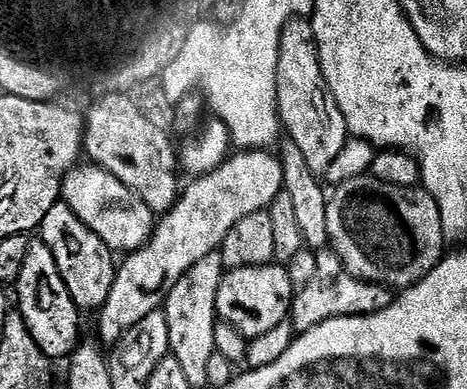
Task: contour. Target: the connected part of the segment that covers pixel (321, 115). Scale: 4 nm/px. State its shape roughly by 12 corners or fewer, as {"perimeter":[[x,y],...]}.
{"perimeter":[[284,26],[278,119],[316,174],[348,133],[320,66],[314,26]]}

